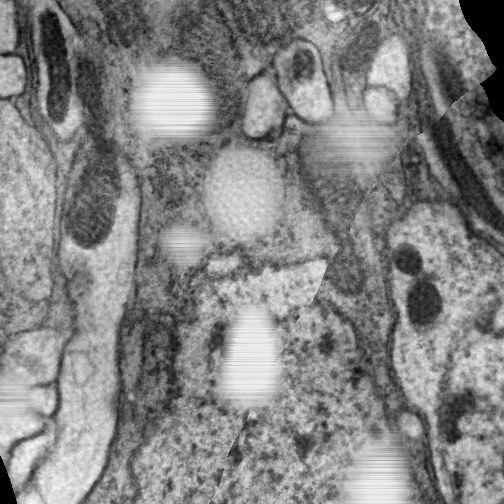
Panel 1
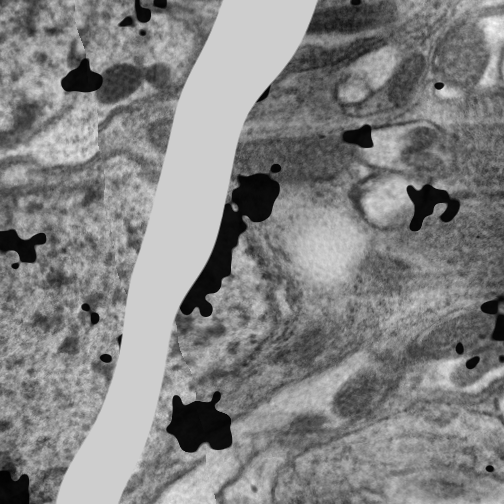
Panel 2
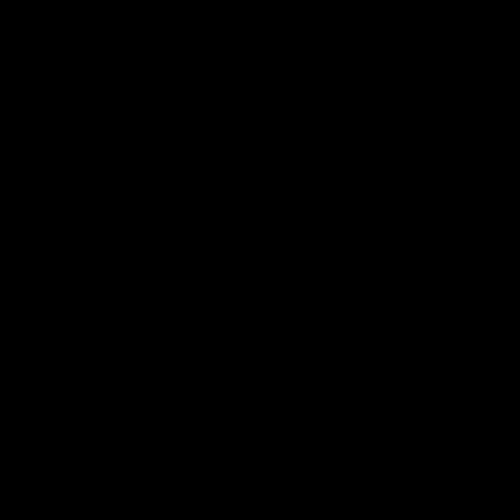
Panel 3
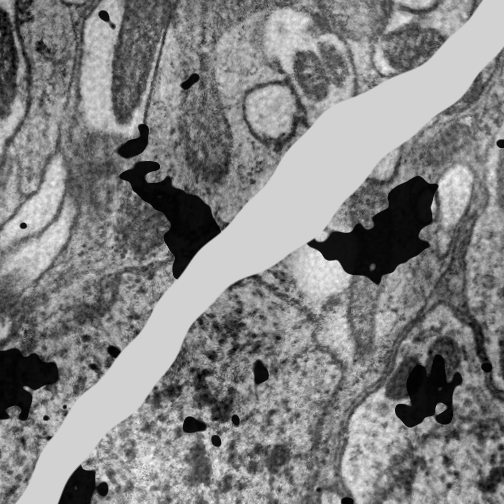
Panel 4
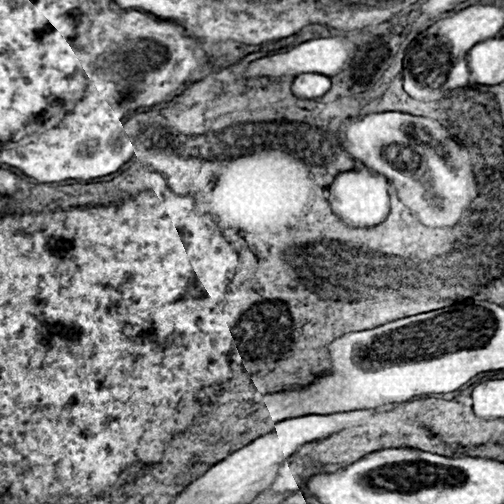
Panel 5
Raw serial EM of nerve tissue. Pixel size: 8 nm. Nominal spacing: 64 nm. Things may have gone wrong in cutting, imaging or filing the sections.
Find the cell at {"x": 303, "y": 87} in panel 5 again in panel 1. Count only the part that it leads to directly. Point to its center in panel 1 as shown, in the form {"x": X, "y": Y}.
{"x": 381, "y": 104}

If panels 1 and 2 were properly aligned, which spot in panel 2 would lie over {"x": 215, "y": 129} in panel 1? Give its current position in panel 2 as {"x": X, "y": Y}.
{"x": 389, "y": 244}

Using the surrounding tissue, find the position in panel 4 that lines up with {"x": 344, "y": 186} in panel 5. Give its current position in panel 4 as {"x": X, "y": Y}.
{"x": 279, "y": 127}

